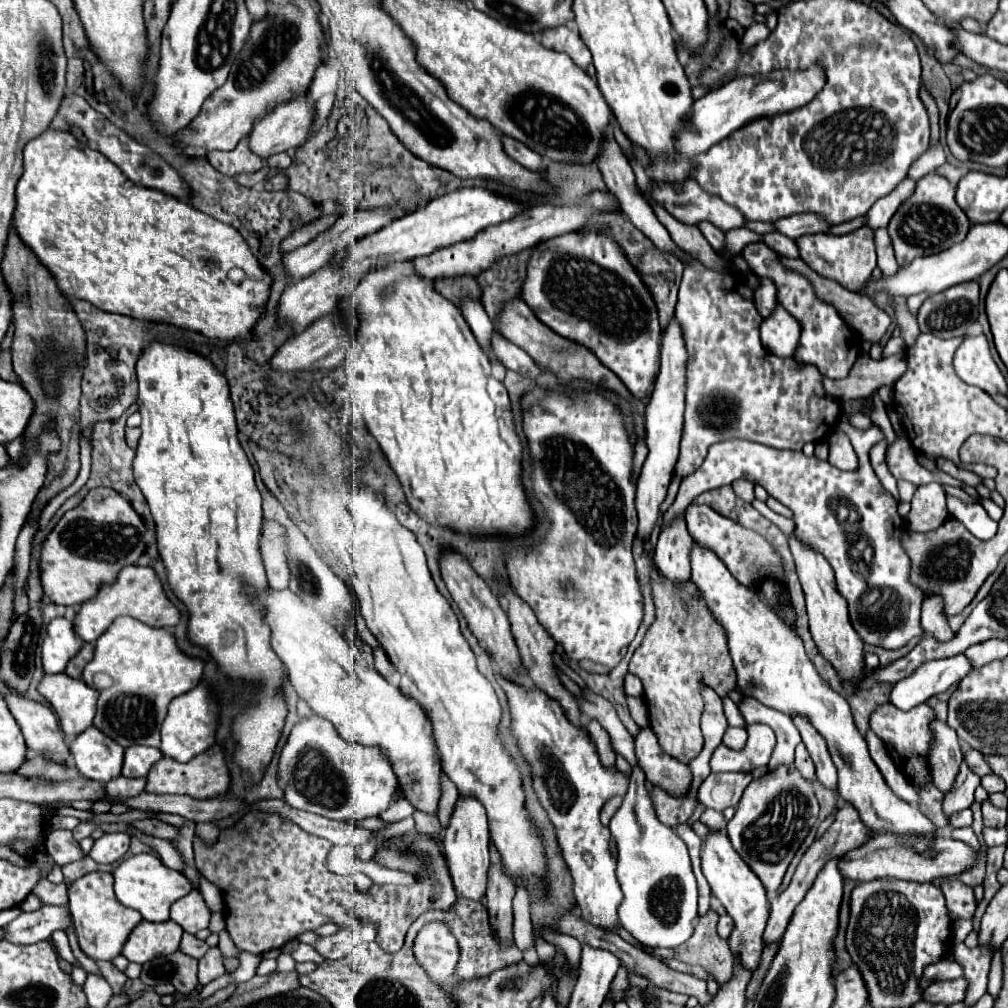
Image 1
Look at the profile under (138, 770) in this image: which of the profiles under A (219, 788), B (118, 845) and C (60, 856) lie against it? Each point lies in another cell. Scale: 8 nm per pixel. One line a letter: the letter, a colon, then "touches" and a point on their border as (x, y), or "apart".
A: touches (152, 765)
B: apart
C: apart

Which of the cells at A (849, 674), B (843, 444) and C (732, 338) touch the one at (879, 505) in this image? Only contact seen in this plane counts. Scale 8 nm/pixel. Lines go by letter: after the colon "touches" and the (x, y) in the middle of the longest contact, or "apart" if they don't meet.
A: touches (835, 584)
B: touches (854, 452)
C: touches (745, 439)

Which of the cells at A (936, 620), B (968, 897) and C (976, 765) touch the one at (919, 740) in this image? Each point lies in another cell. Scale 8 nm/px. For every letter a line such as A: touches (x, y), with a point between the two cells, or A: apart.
A: apart
B: apart
C: apart

